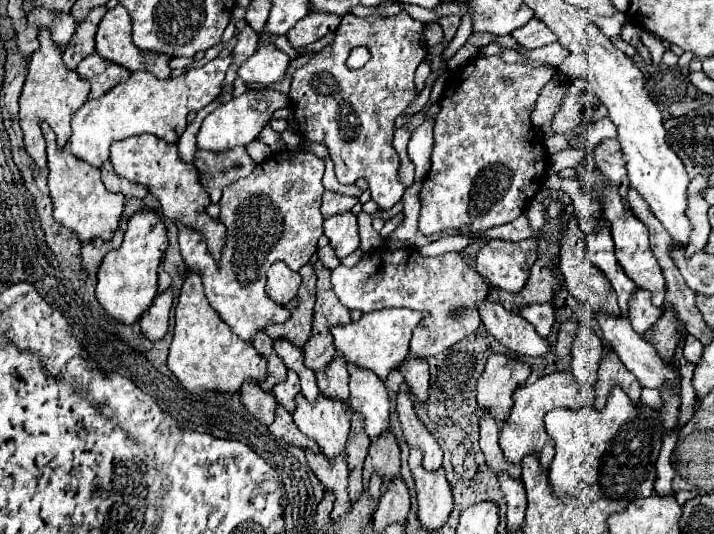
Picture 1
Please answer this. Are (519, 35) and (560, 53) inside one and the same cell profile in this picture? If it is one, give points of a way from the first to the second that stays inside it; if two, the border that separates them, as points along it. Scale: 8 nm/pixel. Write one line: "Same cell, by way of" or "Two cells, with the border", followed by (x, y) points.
Two cells, with the border (521, 51), (535, 50), (536, 48), (541, 48), (542, 46), (547, 46), (548, 44), (553, 44), (557, 41)

